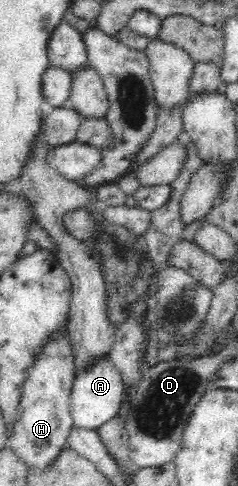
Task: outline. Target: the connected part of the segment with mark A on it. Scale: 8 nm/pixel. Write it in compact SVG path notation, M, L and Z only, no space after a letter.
M107 353L99 355L75 373L69 401L72 423L79 428L96 429L117 416L123 398L124 386L120 372L113 366Z

